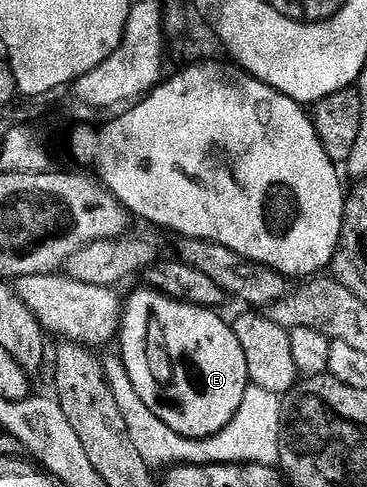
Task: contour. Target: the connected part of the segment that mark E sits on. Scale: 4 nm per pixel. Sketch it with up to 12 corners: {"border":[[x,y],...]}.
{"border":[[147,285],[118,354],[146,409],[187,439],[230,425],[250,386],[220,313]]}

